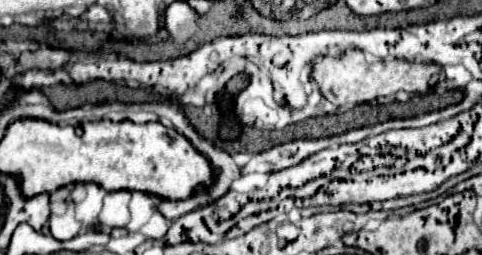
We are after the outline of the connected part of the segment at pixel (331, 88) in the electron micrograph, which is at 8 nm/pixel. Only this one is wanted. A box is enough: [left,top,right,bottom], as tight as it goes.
[310,48,442,106]

